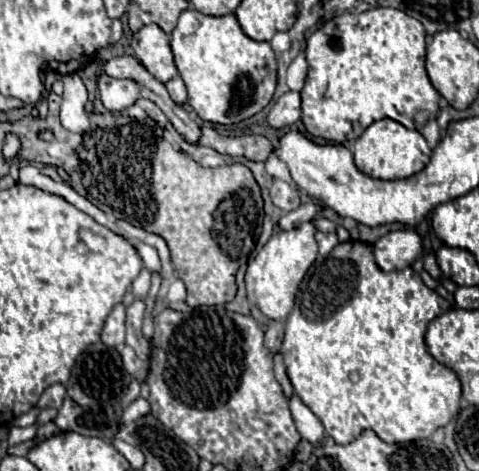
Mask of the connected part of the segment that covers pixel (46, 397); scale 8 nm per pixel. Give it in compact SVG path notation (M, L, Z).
M61 383L51 385L51 387L47 387L47 389L43 391L37 407L39 407L39 409L45 409L45 407L57 407L57 409L59 409L61 403L63 403L63 397L65 397L65 387L63 387Z

